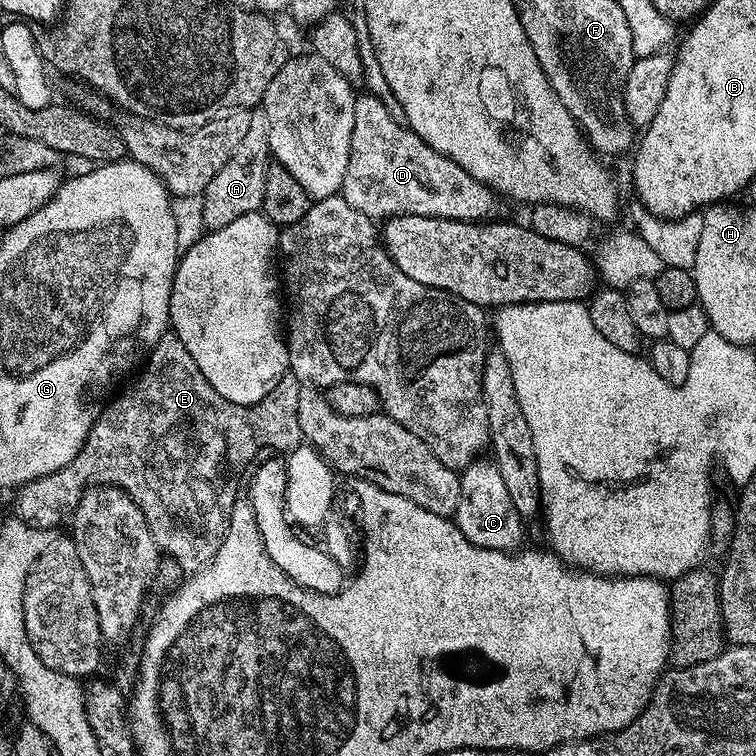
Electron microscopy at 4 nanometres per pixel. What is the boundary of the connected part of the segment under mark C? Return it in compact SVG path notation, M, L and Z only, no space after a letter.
M477 458L473 464L459 473L459 477L458 510L454 517L458 530L462 530L462 534L470 538L470 542L474 542L474 546L499 552L519 549L519 544L524 540L525 521L514 506L496 463L488 458Z

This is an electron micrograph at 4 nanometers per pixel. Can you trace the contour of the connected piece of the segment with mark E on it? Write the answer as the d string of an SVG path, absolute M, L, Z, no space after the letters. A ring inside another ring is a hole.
M171 330L165 332L164 338L158 341L155 348L148 353L146 363L139 369L139 372L140 377L137 378L136 384L130 385L120 397L117 395L115 398L109 399L108 403L105 404L99 418L94 422L94 426L90 430L90 434L86 438L82 450L74 458L74 462L62 466L62 470L58 470L54 474L46 474L34 482L23 485L15 493L15 496L17 496L14 512L15 515L25 520L30 526L56 530L56 527L63 520L65 523L71 517L72 513L75 512L76 507L79 506L80 500L88 489L97 486L120 488L142 510L142 514L150 526L150 534L154 538L154 542L159 546L161 553L165 557L173 556L182 567L188 568L187 570L199 570L204 565L212 563L217 550L222 546L224 535L228 532L232 507L235 506L238 499L238 493L236 491L239 488L241 491L242 488L242 482L240 486L240 475L247 470L248 463L263 448L273 448L276 452L288 454L302 444L300 427L298 426L298 394L300 393L302 384L295 376L289 374L282 378L282 382L278 382L278 386L274 386L274 390L270 390L270 394L266 394L266 398L262 398L262 402L258 402L257 404L231 404L226 398L222 398L222 394L218 394L218 390L214 390L214 386L210 386L210 382L206 382L206 378L202 375L202 370L198 370L198 362L194 362L190 358L190 350L186 350L186 346L182 346L182 342L176 338L176 333Z

